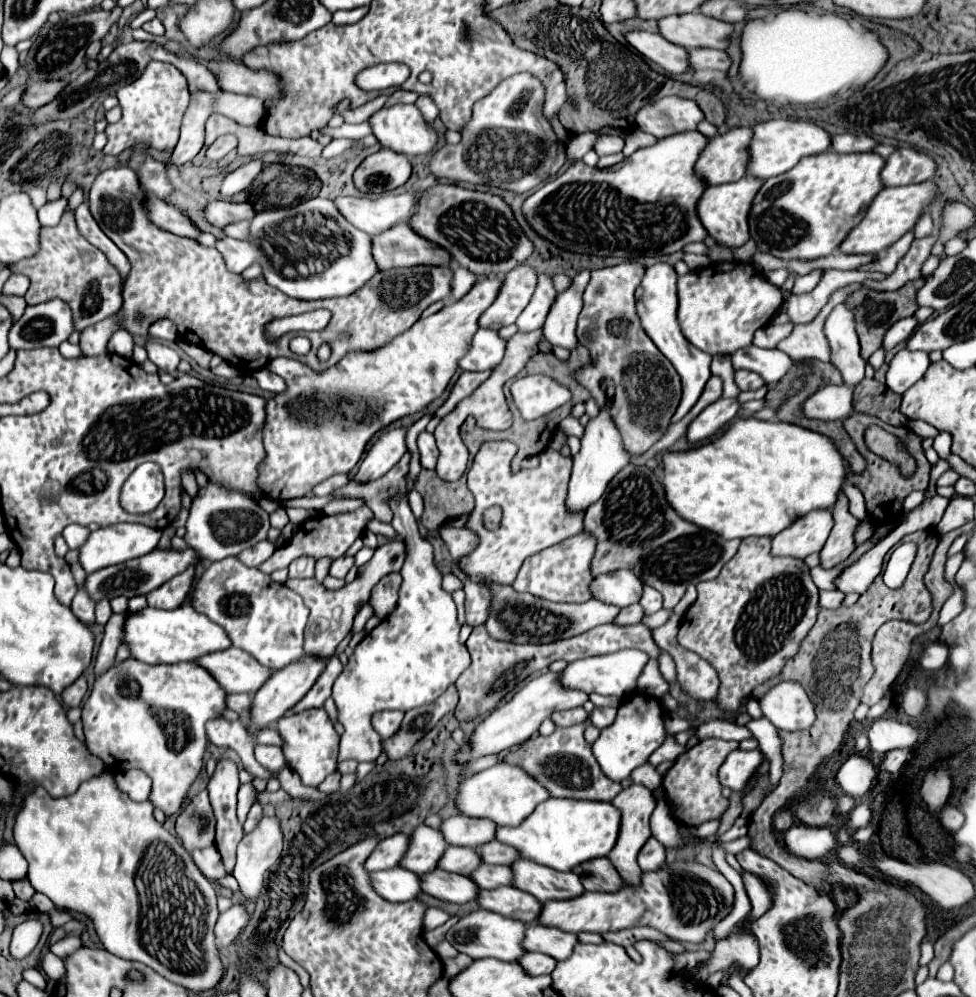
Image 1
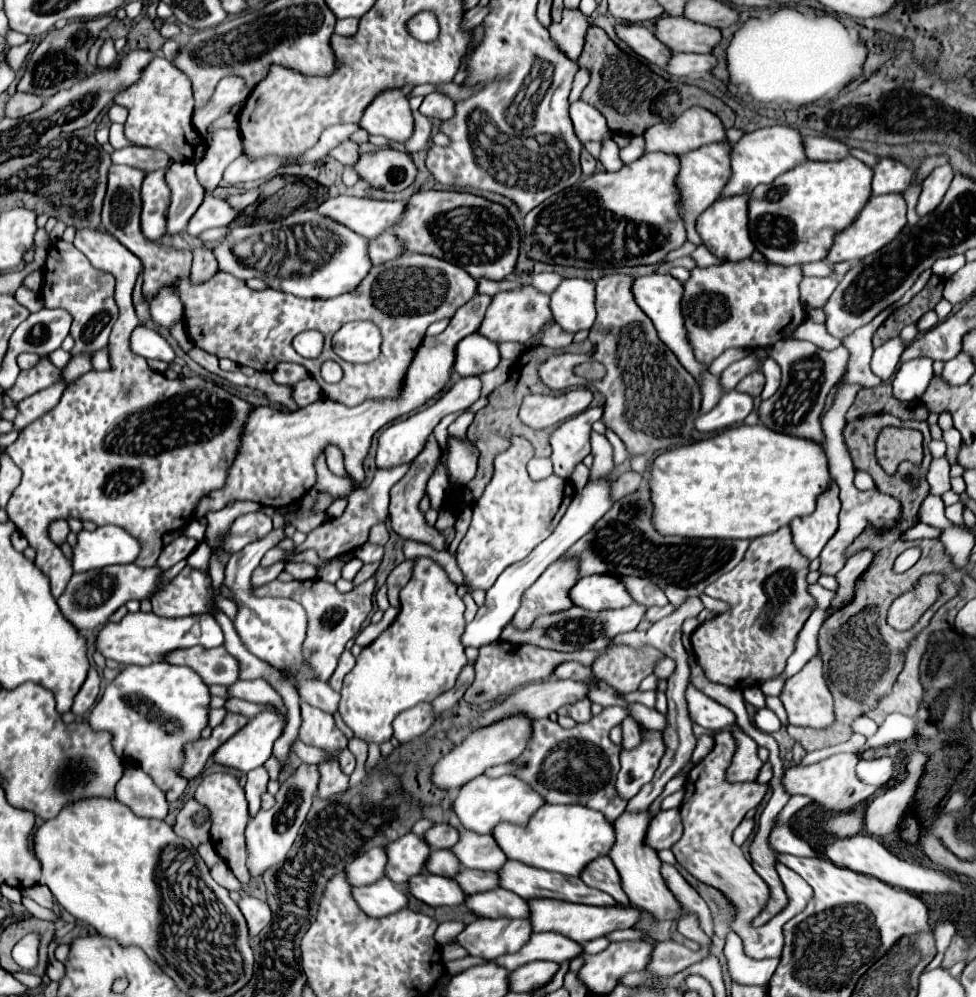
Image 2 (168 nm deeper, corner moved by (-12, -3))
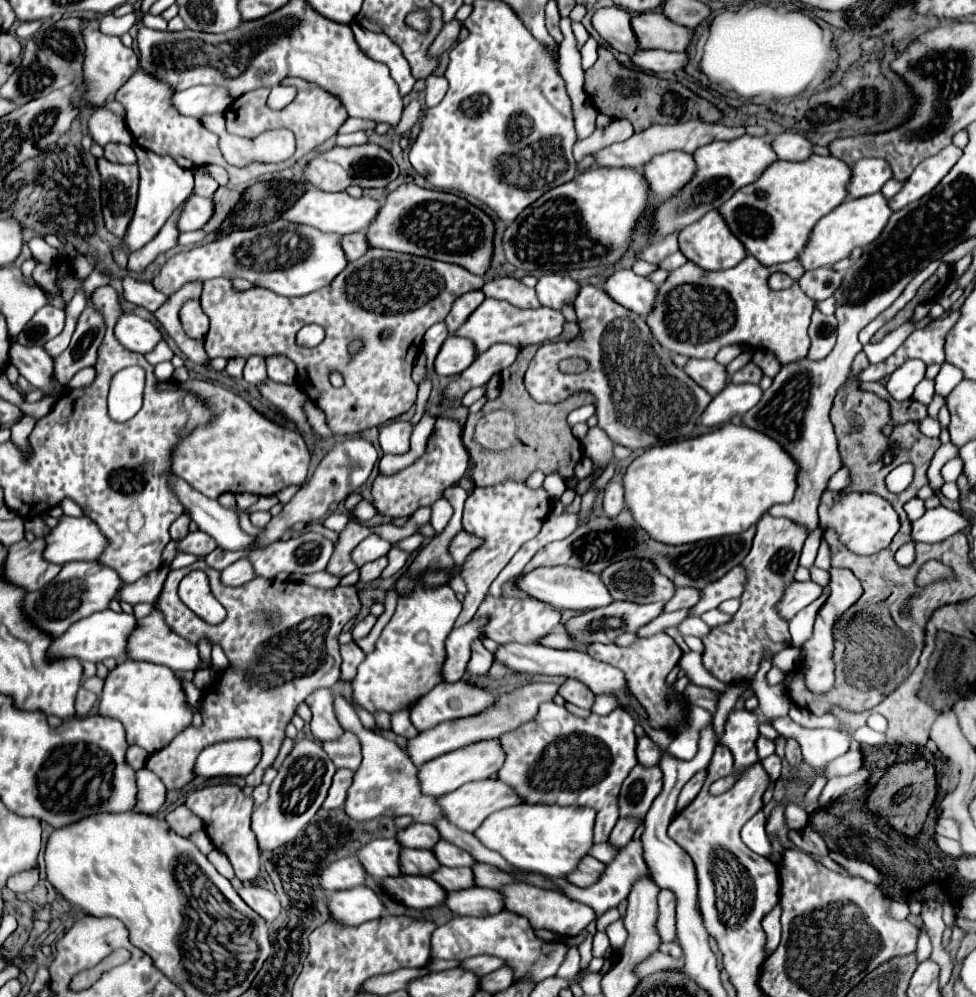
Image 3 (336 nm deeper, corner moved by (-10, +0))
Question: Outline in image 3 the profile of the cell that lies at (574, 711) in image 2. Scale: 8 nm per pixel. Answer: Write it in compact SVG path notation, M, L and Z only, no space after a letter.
M566 681L558 691L566 703L574 703L582 709L592 709L592 693L580 681Z

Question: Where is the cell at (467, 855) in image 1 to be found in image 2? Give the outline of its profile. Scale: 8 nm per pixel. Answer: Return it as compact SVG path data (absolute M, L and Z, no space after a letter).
M432 850L424 868L430 874L454 878L460 870L460 864L458 864L458 860L454 860L454 854L450 850Z

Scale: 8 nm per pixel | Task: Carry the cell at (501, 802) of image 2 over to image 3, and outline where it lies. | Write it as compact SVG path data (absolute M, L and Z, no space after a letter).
M494 777L484 781L470 781L468 785L462 785L460 789L440 797L438 801L444 815L468 833L474 833L494 811L524 803L510 785L504 785Z

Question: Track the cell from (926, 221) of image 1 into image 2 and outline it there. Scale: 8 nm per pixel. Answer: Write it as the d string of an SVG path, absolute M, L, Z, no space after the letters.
M944 164L944 166L938 166L932 170L932 174L922 182L922 194L916 204L918 216L926 216L942 202L942 196L946 194L952 178L954 178L952 164Z

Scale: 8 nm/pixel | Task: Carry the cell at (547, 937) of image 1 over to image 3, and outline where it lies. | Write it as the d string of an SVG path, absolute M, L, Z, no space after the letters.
M478 955L478 957L470 957L462 961L464 969L472 969L478 977L482 977L484 973L492 973L494 969L504 967L504 961L498 961L498 957L488 957L488 955Z

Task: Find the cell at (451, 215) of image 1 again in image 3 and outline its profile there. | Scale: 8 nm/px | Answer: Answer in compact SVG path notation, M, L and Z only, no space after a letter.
M408 183L386 197L384 207L368 227L366 237L372 247L430 257L460 265L476 275L486 275L494 253L494 233L496 225L492 217L470 205L464 197Z

